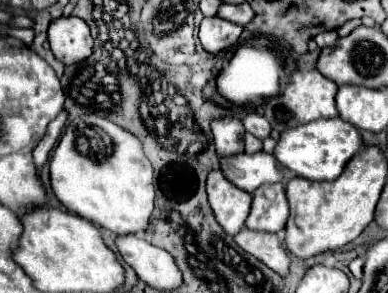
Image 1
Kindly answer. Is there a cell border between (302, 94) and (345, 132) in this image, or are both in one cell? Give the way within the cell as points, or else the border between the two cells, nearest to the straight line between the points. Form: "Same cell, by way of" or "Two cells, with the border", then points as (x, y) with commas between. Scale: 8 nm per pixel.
Two cells, with the border (281, 132), (311, 123), (316, 119), (339, 116)

